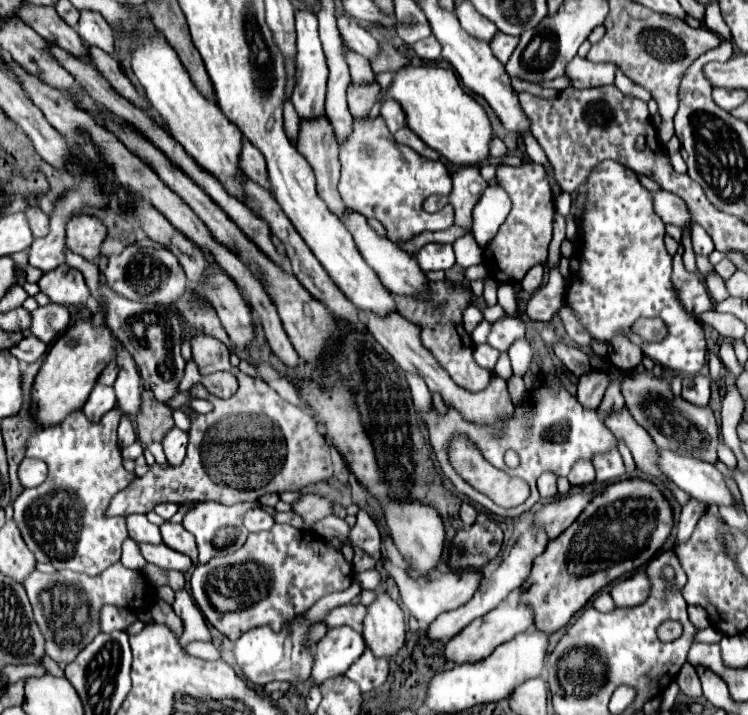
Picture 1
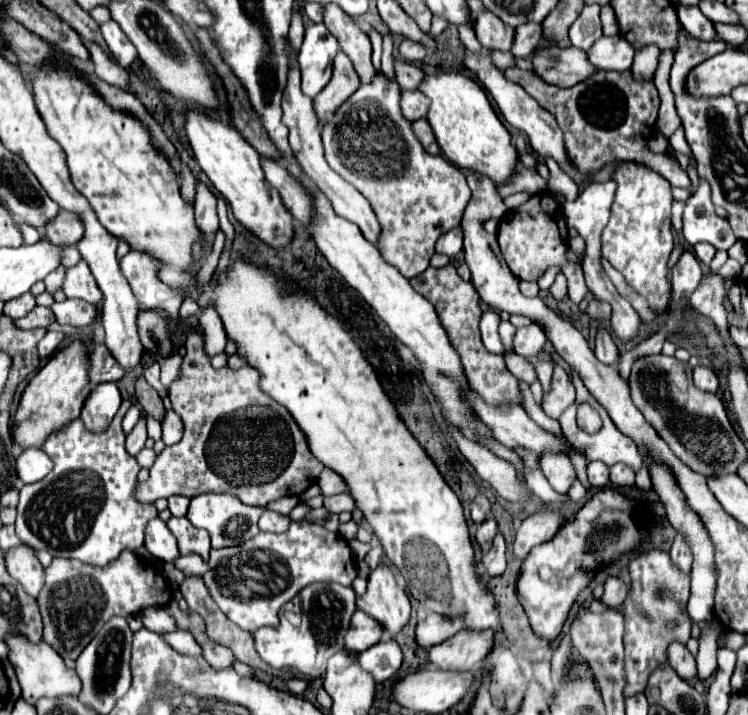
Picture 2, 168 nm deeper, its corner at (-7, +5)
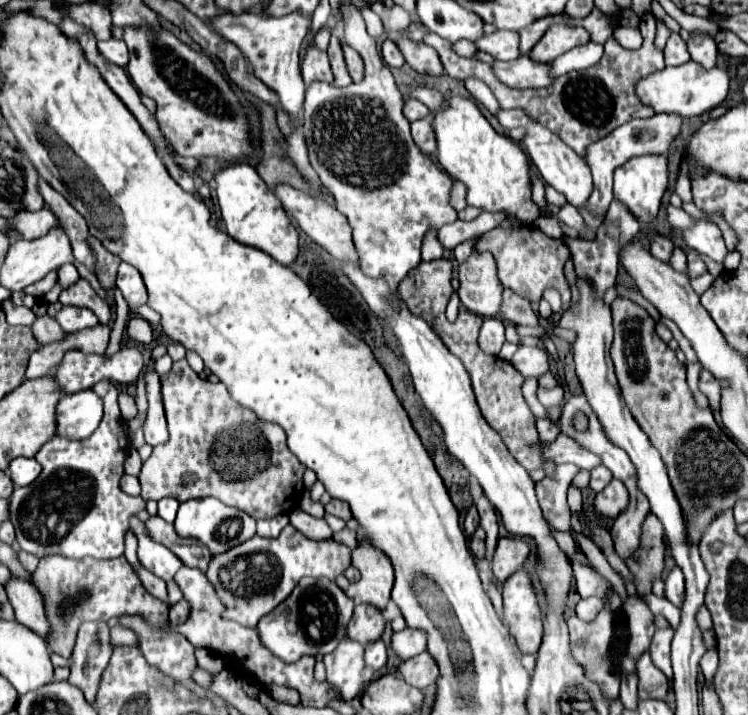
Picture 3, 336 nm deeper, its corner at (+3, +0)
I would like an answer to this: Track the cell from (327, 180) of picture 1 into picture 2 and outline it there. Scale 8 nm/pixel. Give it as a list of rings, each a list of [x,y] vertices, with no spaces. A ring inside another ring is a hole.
[[[343,51],[337,53],[333,61],[333,77],[327,83],[327,87],[313,99],[315,113],[319,119],[319,125],[325,127],[331,115],[359,89],[359,77],[355,75],[355,69],[351,67],[351,59],[343,55]]]

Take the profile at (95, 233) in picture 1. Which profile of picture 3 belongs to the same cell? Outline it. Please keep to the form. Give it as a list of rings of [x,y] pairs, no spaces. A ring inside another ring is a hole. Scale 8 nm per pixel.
[[[45,206],[37,212],[17,212],[11,220],[9,220],[9,232],[17,232],[17,236],[25,238],[25,240],[33,240],[33,238],[41,238],[45,236],[45,232],[49,232],[49,228],[53,228],[57,224],[55,214]]]

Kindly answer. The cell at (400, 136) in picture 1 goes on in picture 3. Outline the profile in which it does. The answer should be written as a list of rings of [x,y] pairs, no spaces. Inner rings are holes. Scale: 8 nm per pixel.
[[[429,114],[423,120],[411,122],[411,134],[415,144],[421,148],[425,154],[435,154],[437,152],[437,140],[435,140],[435,130],[433,130],[433,114]]]

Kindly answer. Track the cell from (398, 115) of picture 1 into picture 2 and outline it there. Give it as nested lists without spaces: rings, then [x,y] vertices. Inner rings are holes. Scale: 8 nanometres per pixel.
[[[417,89],[401,91],[401,111],[407,121],[417,121],[427,113],[427,97]]]

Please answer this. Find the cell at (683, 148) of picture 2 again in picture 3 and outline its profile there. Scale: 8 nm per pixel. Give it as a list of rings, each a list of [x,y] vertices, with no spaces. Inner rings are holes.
[[[695,220],[695,224],[691,228],[683,230],[683,238],[685,238],[687,246],[697,250],[699,254],[709,256],[717,264],[723,264],[723,260],[729,252],[723,242],[721,230],[713,222],[707,222],[707,220]]]

